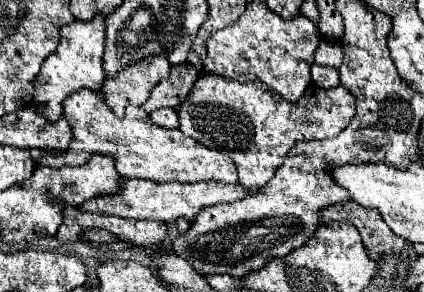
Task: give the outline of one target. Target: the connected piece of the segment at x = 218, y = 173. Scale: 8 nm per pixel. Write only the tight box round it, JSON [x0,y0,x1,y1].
[29,90,237,184]

